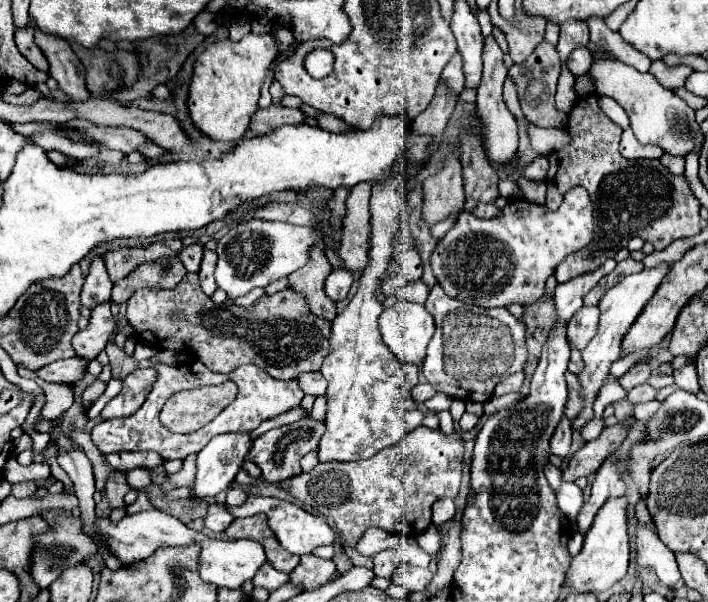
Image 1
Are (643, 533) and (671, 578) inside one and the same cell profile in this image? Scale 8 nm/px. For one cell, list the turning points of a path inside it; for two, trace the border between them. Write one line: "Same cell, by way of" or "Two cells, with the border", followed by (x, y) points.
Same cell, by way of (655, 555)

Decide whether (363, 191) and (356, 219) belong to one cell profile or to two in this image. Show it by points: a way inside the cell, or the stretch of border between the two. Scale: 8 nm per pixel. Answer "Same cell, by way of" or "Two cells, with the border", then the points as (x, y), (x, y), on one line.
Same cell, by way of (357, 205)

